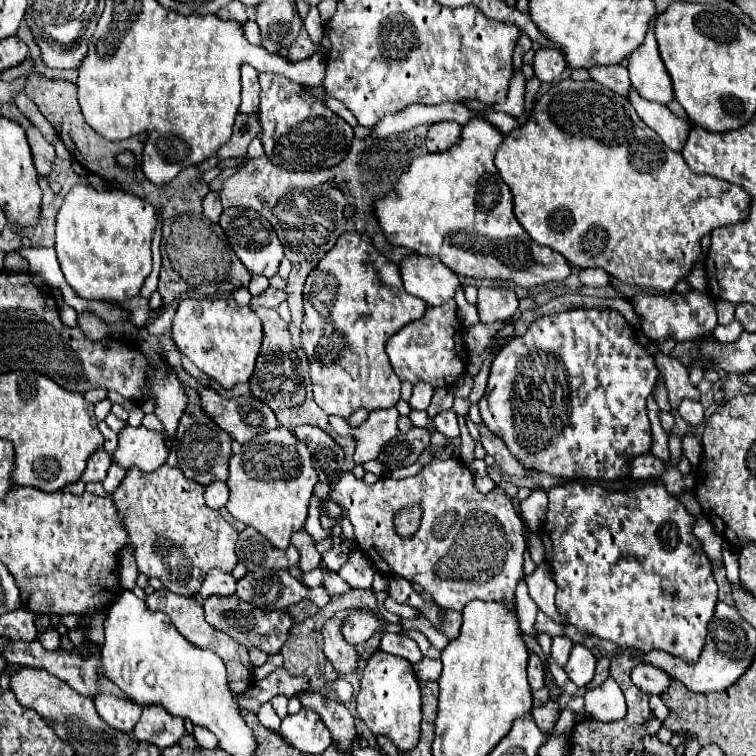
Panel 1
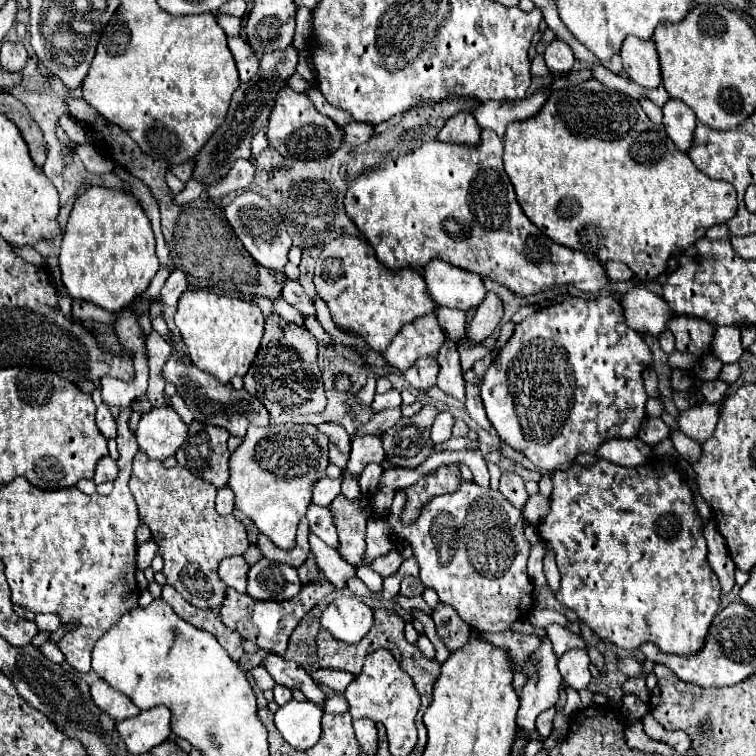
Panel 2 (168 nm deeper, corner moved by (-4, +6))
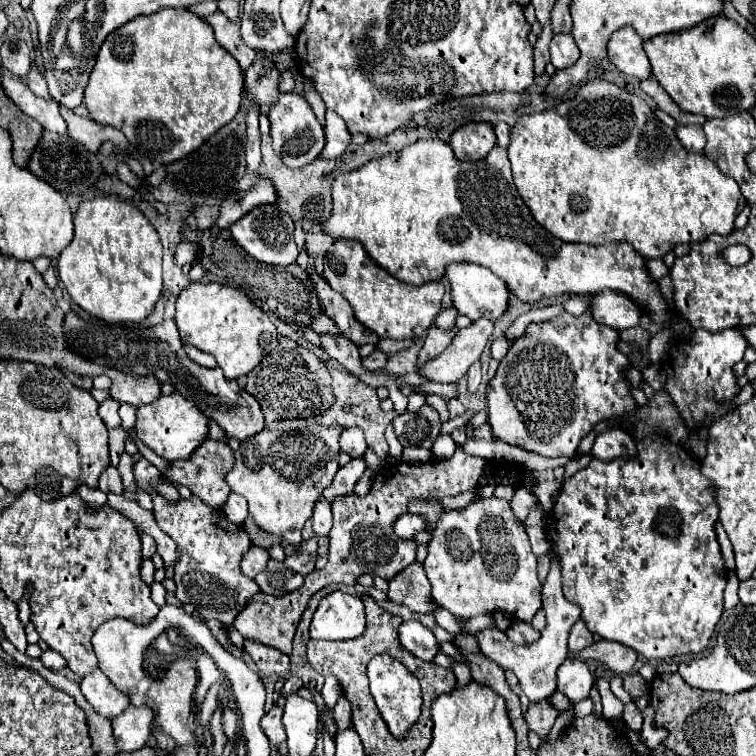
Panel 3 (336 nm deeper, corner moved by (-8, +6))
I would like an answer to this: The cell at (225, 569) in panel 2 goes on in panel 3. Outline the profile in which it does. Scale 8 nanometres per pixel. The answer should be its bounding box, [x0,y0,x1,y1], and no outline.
[240,547,268,577]

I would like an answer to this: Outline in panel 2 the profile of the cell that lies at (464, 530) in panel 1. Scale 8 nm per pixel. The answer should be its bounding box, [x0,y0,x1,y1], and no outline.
[388,481,534,633]

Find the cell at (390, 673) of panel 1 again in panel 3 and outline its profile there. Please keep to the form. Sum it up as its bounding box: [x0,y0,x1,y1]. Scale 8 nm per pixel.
[368,655,422,741]

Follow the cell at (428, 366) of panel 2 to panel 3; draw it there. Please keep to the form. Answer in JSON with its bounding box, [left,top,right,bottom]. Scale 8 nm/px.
[416,327,458,369]

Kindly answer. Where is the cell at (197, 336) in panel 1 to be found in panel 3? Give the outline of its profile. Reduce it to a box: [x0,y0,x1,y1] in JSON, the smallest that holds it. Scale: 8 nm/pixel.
[176,283,278,379]

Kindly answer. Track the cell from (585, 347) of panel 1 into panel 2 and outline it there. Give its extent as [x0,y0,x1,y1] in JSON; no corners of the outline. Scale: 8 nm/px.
[482,297,652,471]

